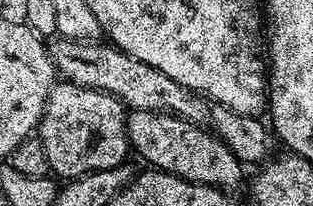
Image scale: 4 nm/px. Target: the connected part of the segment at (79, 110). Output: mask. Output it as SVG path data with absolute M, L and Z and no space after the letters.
M58 81L45 101L39 127L39 140L47 154L50 171L54 175L62 174L62 179L72 180L122 165L128 159L125 157L131 154L125 131L126 117L127 107L115 95Z

